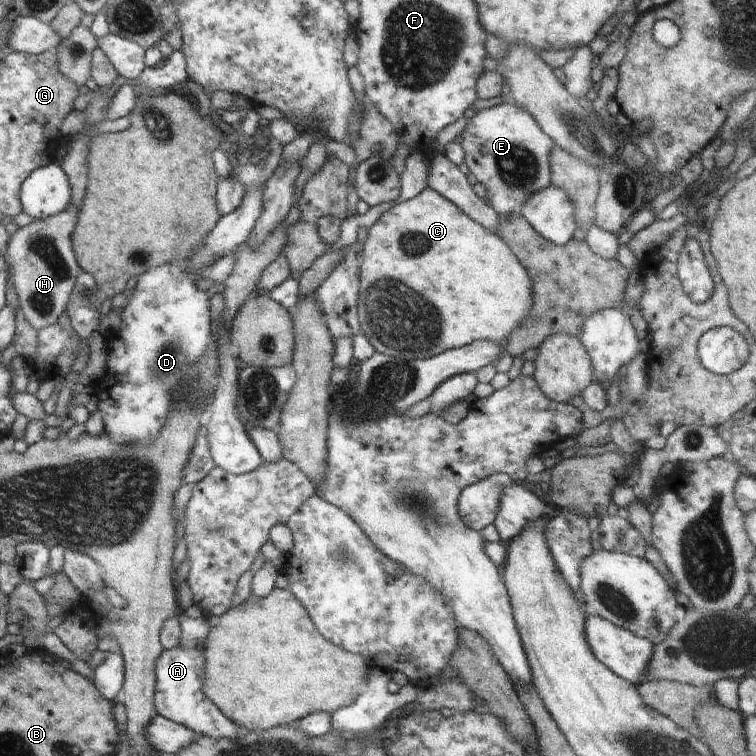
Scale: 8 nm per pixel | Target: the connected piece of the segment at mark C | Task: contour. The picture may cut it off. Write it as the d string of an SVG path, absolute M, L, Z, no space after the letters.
M409 190L406 201L384 212L367 229L364 250L359 255L361 285L357 315L363 335L376 353L399 355L410 361L427 359L476 341L504 344L512 329L527 318L532 285L523 264L496 233L472 220L436 191Z

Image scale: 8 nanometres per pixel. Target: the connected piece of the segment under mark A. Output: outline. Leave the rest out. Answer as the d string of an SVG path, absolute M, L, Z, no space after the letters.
M200 647L196 649L163 649L156 659L154 702L156 712L172 722L193 730L198 735L206 735L214 740L235 739L243 731L204 694L205 656Z

